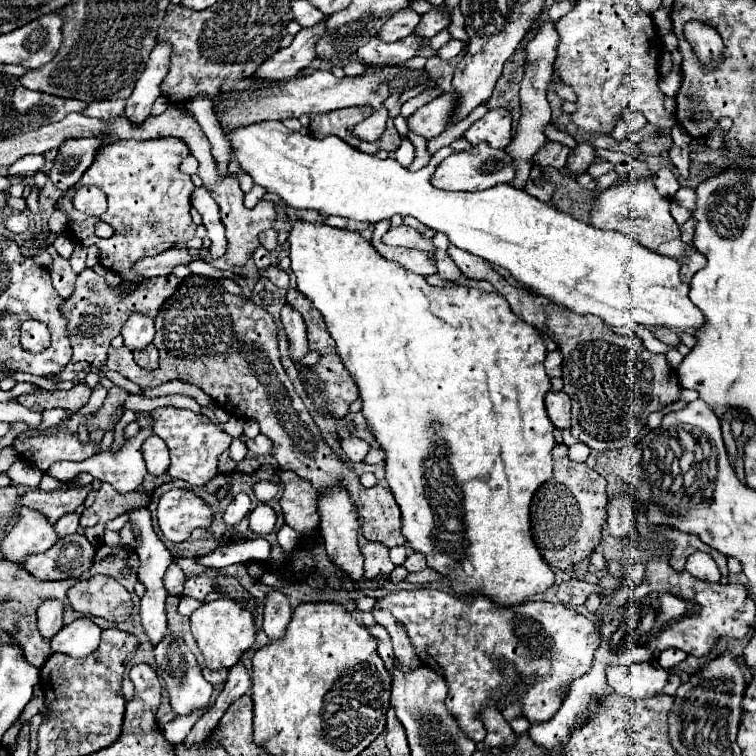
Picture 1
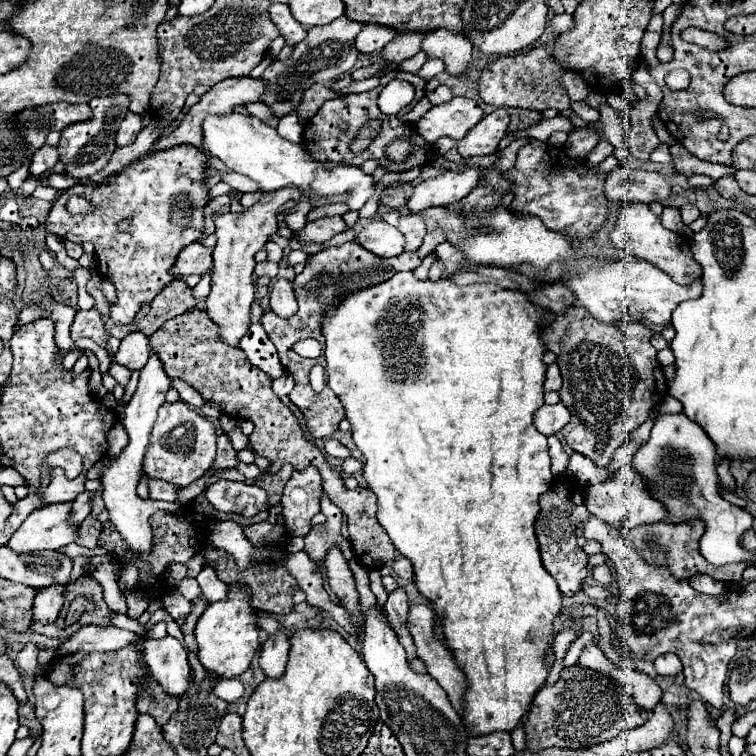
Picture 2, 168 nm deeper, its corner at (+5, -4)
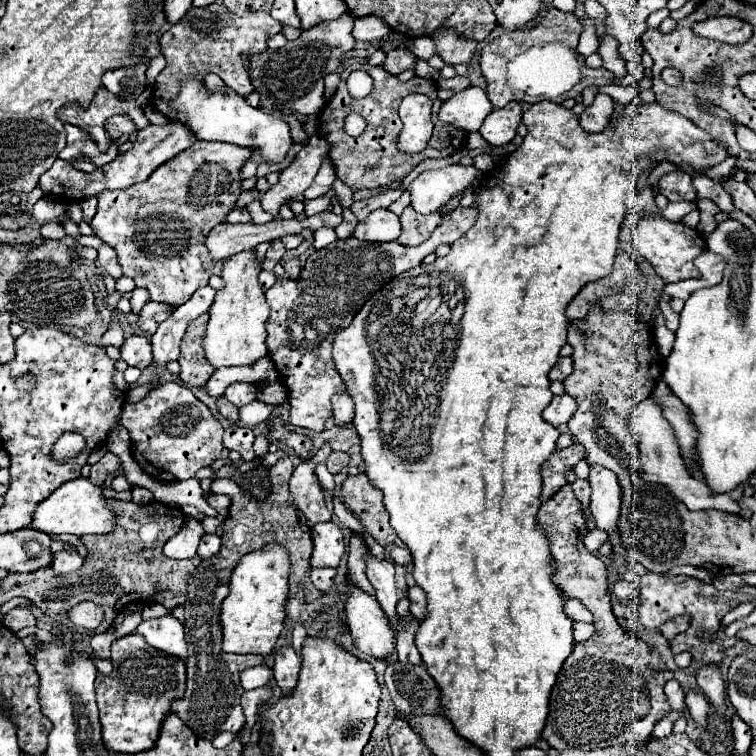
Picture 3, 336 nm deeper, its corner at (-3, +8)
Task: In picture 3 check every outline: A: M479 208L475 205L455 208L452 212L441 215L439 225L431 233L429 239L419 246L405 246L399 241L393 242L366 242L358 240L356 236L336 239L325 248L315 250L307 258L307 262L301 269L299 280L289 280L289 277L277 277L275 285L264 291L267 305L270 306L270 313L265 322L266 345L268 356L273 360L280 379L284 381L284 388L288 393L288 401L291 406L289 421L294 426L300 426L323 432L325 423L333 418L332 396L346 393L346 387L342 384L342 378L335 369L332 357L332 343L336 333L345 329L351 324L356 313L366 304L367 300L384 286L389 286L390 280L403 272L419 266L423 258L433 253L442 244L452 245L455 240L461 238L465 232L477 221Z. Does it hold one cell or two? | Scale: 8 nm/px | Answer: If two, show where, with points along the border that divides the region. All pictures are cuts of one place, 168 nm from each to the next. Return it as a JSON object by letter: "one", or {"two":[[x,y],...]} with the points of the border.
{"A":"one"}

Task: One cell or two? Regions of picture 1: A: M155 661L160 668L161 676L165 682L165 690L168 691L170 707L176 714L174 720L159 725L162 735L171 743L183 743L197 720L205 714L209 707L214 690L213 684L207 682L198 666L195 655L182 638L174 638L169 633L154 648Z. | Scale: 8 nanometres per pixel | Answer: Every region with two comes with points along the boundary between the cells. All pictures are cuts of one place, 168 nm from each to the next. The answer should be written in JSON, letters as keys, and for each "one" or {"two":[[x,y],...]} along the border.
{"A":{"two":[[204,709],[193,711],[188,715],[176,715]]}}

